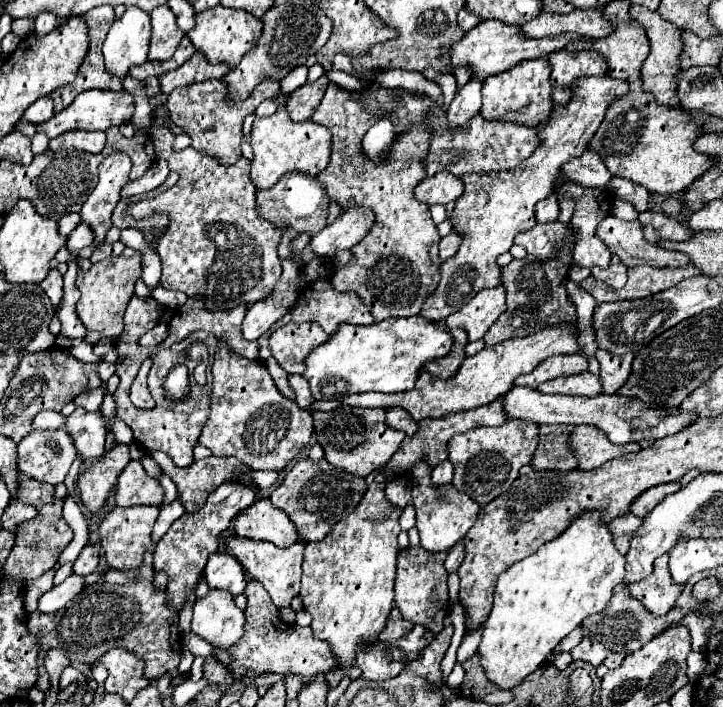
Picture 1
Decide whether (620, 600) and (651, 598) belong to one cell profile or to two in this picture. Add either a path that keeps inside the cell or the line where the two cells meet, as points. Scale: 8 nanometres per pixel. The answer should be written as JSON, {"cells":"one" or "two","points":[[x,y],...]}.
{"cells":"two","points":[[628,584],[630,594],[658,617],[665,617],[675,607],[677,599],[682,596],[684,584]]}

